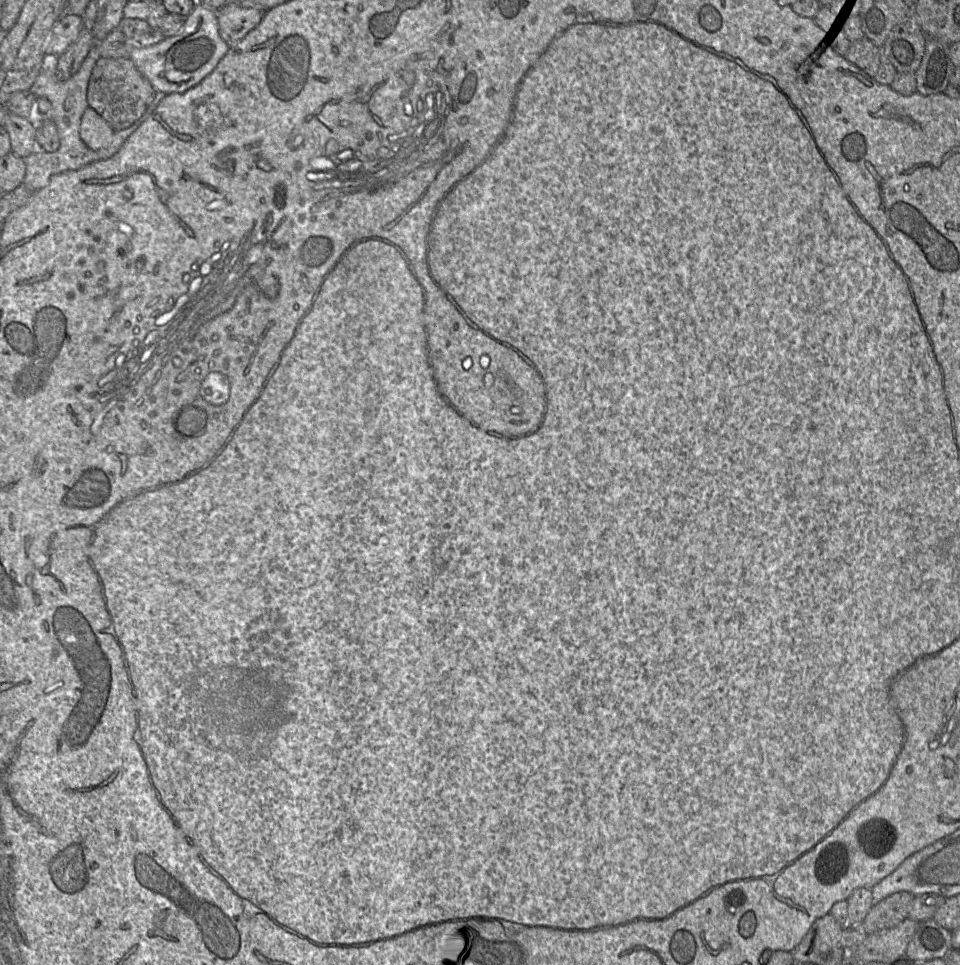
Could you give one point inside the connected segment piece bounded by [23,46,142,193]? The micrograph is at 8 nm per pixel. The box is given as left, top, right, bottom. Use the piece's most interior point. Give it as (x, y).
(68, 98)

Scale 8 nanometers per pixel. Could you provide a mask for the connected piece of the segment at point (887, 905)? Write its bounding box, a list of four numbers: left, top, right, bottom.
[861,891,913,935]

